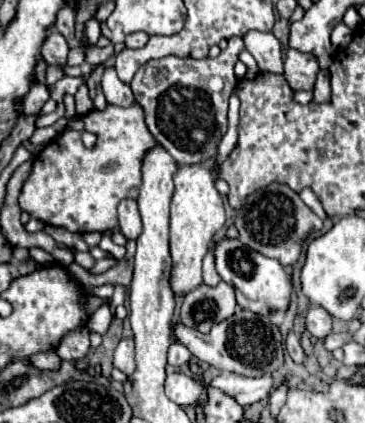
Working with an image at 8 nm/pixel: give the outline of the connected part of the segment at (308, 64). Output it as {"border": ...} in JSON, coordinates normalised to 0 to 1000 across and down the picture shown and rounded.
{"border":[[[808,116],[786,121],[781,135],[781,187],[808,215],[847,215],[863,201],[874,173],[868,135],[852,125],[825,125]]]}

